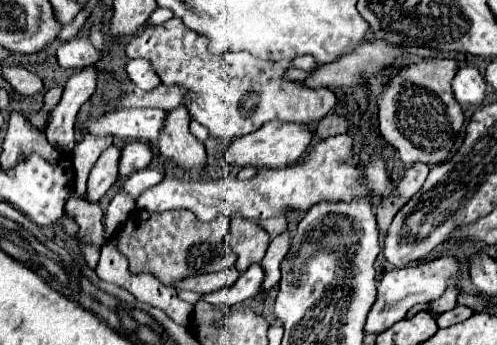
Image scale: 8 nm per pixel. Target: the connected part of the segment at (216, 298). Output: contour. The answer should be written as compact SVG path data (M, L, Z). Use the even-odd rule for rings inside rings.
M252 265L248 271L240 273L240 277L232 285L228 285L224 289L218 289L214 293L202 295L202 301L210 303L210 305L214 305L218 309L228 309L228 307L240 305L240 303L244 303L246 299L254 297L260 291L262 279L264 279L262 267Z

